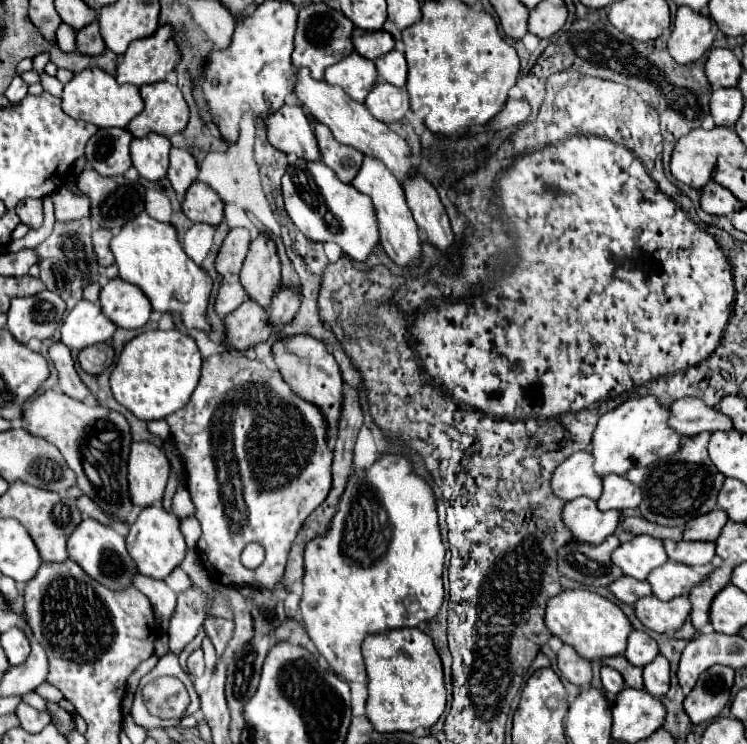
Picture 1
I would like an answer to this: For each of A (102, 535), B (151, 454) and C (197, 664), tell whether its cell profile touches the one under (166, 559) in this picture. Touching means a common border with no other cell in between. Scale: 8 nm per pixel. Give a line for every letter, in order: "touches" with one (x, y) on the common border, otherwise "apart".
A: touches (133, 559)
B: touches (151, 505)
C: apart

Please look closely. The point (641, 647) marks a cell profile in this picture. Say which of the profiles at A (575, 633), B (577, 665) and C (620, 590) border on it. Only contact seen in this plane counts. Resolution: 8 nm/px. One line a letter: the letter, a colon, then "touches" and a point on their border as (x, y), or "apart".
A: touches (625, 641)
B: apart
C: apart

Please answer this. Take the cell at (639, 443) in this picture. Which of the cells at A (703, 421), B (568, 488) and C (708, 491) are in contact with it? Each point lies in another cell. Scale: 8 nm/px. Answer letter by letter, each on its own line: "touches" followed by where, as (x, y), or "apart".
A: touches (670, 426)
B: touches (593, 463)
C: touches (655, 459)

